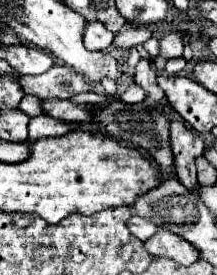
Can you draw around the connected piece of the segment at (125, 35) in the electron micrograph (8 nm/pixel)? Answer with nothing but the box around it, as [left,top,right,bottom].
[114,28,152,48]

